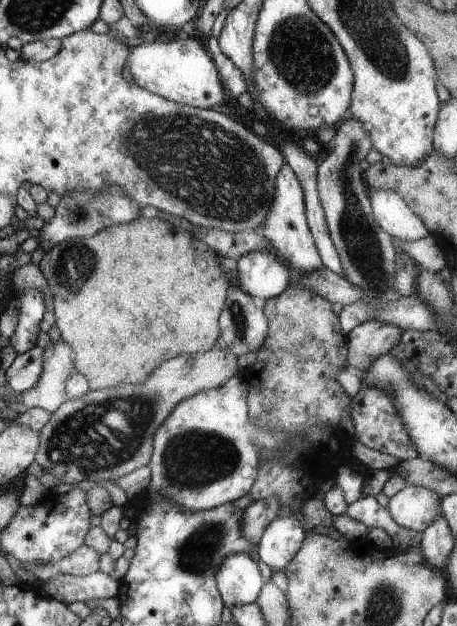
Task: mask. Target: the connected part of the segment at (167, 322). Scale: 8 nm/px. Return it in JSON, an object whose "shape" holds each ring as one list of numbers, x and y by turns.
{"shape":[[141,216,129,221,129,223,106,227,91,237,69,238,56,243,47,253,42,255,38,268,50,287,50,293,53,297,55,325,61,333,60,339,63,339,73,349,73,353,75,353,74,369,87,378,91,390,115,387,121,385,121,383,141,385,165,361,177,356,194,355,213,349,217,339,219,339,219,333,221,333,219,315,221,315,223,305,225,305,227,288,232,283,232,279,221,268,218,252,203,243,203,240,197,239,185,228,175,227,166,220,159,218,145,219]]}

